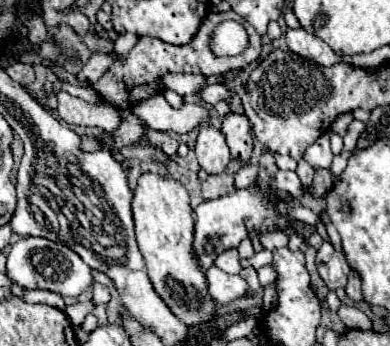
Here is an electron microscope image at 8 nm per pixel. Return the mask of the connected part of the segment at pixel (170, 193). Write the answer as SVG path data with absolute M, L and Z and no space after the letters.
M143 172L133 190L135 234L157 294L185 324L195 326L211 318L215 300L207 294L205 274L193 256L193 210L187 188L167 174Z

